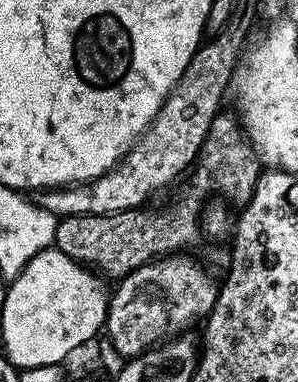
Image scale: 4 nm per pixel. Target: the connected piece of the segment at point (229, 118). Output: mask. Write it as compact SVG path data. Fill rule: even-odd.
M220 112L216 116L197 163L189 175L190 187L183 198L176 199L164 210L139 208L108 216L59 218L54 246L79 265L89 267L107 279L121 280L134 270L139 270L141 266L165 258L179 248L186 248L182 246L189 242L196 241L198 230L200 234L200 215L204 210L202 201L205 198L219 194L220 197L227 198L222 199L227 203L250 202L258 188L258 180L264 173L264 166L249 134L246 133L245 125L233 113L226 113Z

